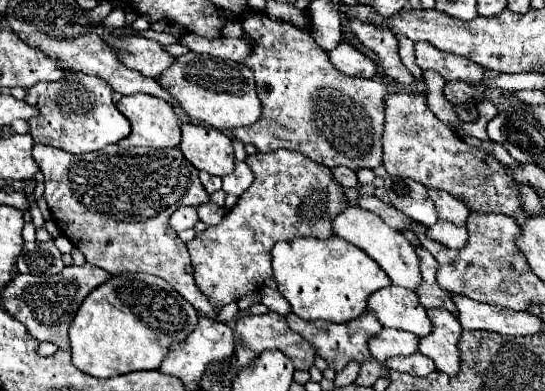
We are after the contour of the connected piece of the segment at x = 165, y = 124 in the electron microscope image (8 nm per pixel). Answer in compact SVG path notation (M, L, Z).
M129 95L129 97L121 97L121 101L117 103L117 109L129 119L131 123L131 135L127 139L121 139L117 145L119 147L153 147L153 149L163 149L163 147L177 147L181 141L181 131L179 131L179 123L177 117L171 109L169 103L157 99L157 97L149 97L149 95Z

